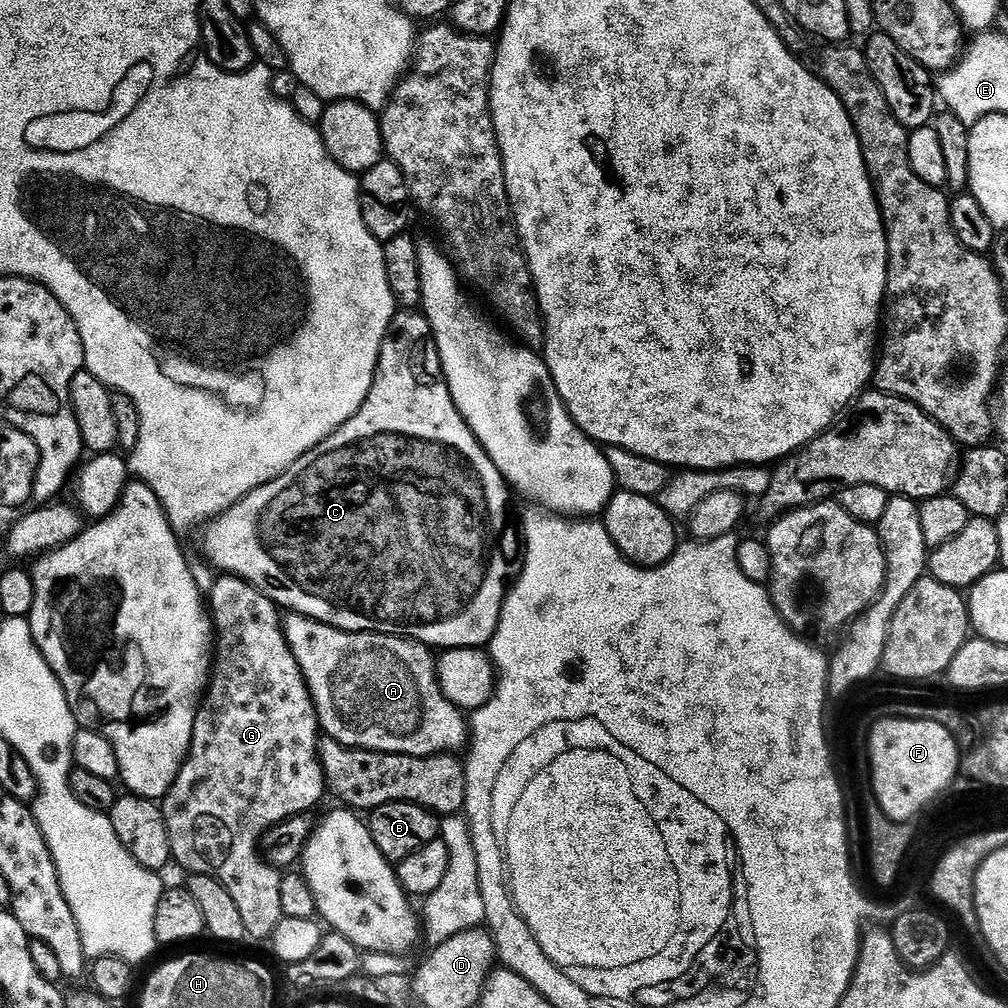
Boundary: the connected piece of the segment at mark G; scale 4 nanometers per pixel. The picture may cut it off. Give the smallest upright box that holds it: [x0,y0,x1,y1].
[162,574,326,942]

